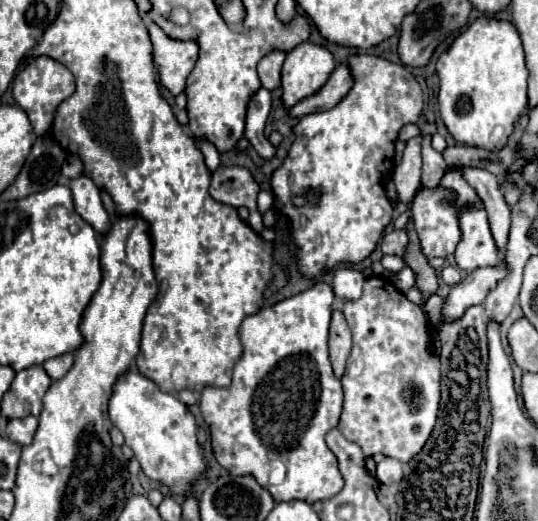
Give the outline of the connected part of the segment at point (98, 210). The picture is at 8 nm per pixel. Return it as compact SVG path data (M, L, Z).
M80 175L76 179L70 179L68 187L72 191L74 207L76 207L78 215L84 221L88 221L98 233L106 233L106 229L110 227L110 217L108 217L106 209L102 207L100 189L96 187L96 183L90 177Z

